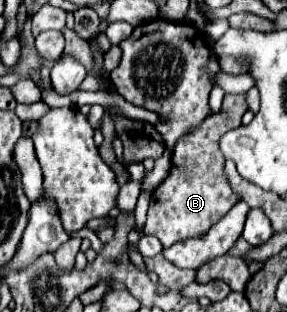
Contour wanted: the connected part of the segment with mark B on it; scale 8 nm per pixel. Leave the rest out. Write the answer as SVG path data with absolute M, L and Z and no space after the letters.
M225 95L219 113L209 115L193 133L181 137L173 151L173 165L167 179L153 191L147 221L143 225L145 235L155 235L169 247L181 239L197 237L209 231L219 219L223 219L229 209L239 201L231 191L223 173L223 155L219 151L219 139L225 131L241 125L241 117L247 111L245 95Z

